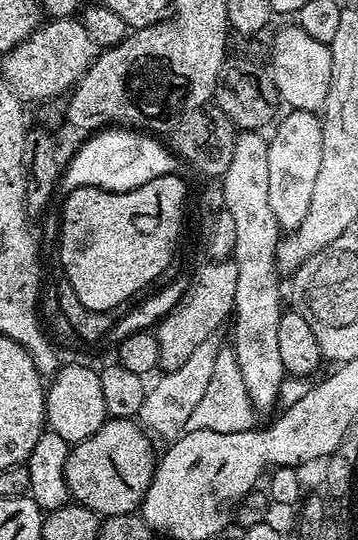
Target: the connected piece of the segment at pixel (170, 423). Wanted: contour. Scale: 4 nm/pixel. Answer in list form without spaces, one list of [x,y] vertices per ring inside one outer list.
[[[221,331],[208,334],[203,344],[183,364],[176,366],[176,370],[171,372],[162,372],[159,380],[149,385],[144,406],[140,406],[137,415],[147,433],[155,437],[163,436],[166,442],[170,442],[187,431],[188,418],[192,418],[192,410],[196,410],[200,398],[204,398],[208,382],[212,382],[212,369],[216,366],[216,358],[224,350],[222,335]]]

